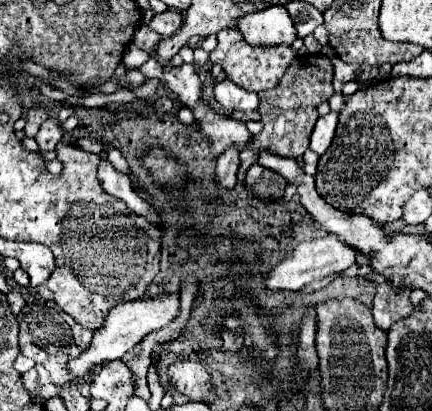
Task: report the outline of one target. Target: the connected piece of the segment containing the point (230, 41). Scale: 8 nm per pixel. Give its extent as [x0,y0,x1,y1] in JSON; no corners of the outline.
[209,28,297,92]

